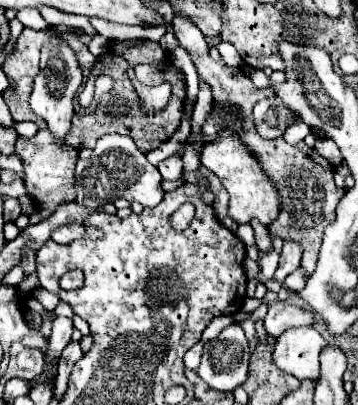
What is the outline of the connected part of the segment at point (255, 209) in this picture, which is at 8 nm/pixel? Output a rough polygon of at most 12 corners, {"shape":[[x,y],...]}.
{"shape":[[233,134],[205,144],[201,164],[229,192],[235,222],[277,218],[271,180]]}

